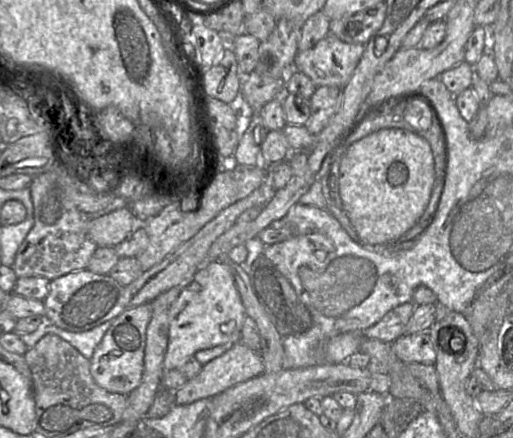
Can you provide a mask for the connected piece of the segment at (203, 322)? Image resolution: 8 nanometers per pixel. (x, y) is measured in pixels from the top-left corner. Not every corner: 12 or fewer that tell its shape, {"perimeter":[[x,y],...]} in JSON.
{"perimeter":[[211,260],[169,306],[164,372],[239,342],[246,314]]}

